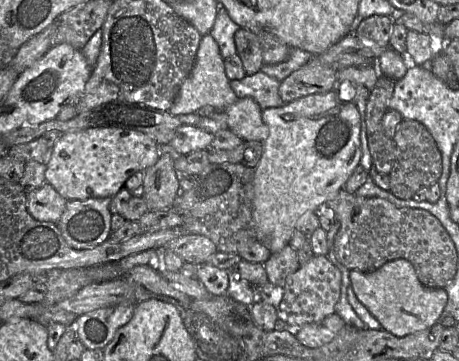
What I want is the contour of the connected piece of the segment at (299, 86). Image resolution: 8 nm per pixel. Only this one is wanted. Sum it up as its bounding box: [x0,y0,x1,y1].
[279,59,337,104]

